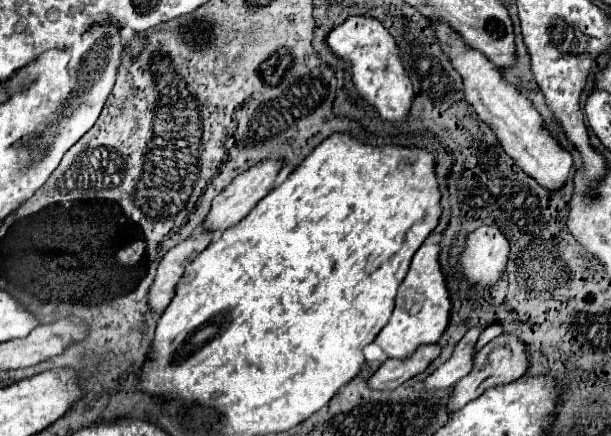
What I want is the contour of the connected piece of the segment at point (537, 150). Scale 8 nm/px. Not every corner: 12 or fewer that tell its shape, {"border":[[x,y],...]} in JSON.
{"border":[[430,17],[464,79],[468,103],[504,151],[552,191],[572,157],[542,129],[532,103]]}

